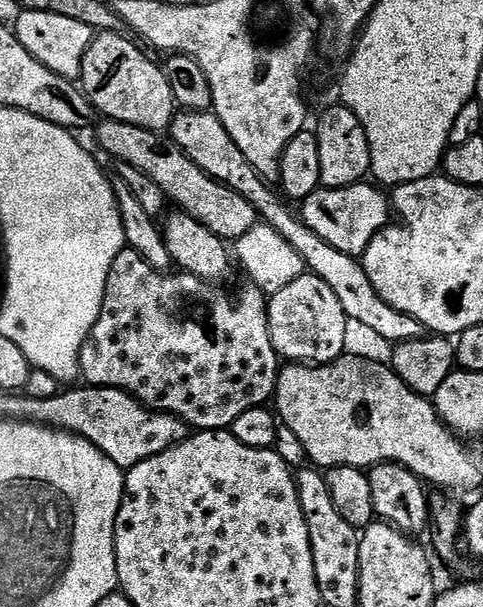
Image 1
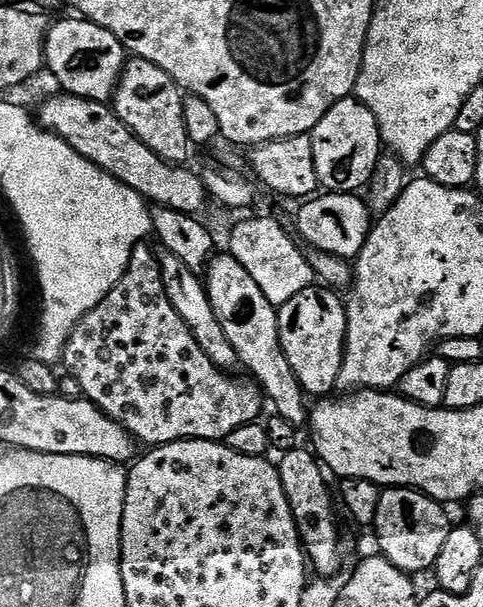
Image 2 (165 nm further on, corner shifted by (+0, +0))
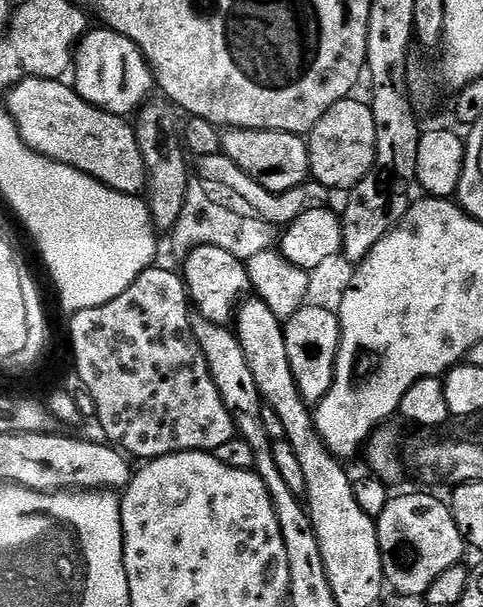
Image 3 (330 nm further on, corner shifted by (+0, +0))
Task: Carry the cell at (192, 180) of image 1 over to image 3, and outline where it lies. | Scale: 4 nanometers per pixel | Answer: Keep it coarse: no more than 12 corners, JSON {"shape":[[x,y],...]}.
{"shape":[[60,80],[6,111],[39,156],[127,196],[145,191],[135,127]]}

